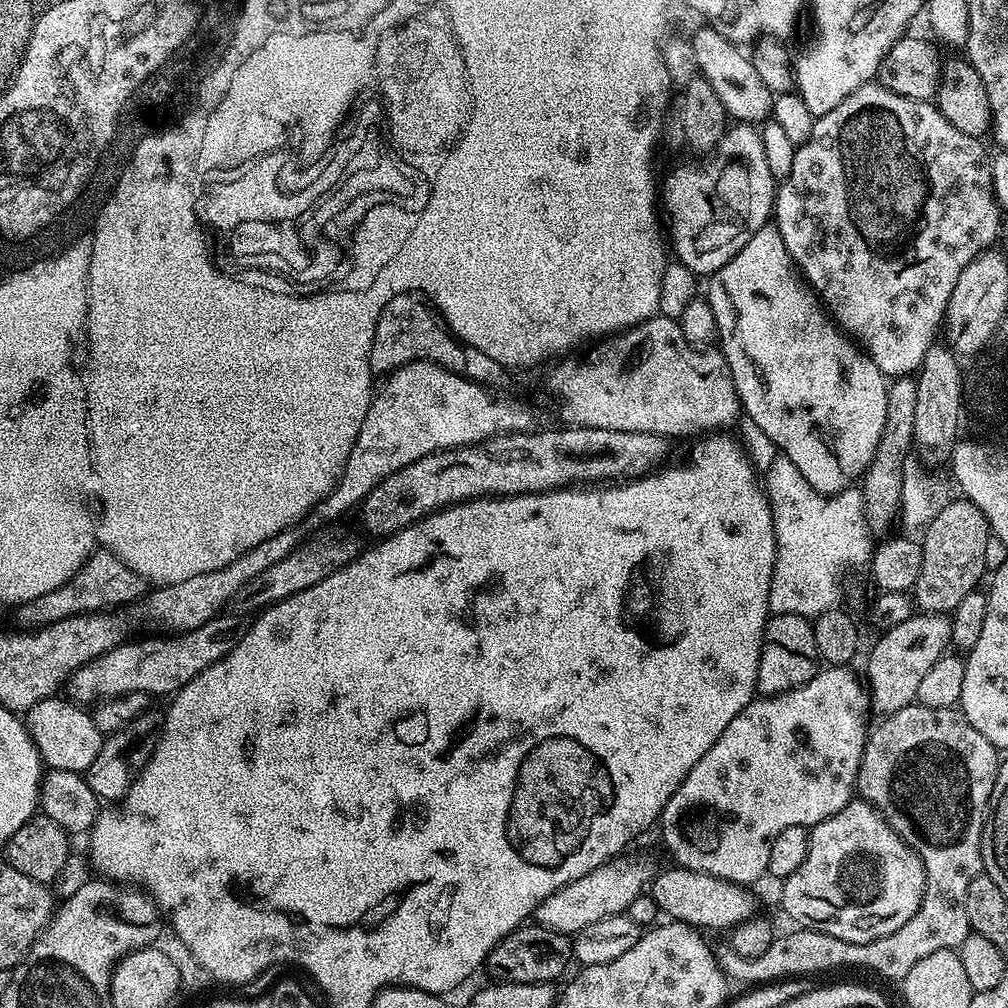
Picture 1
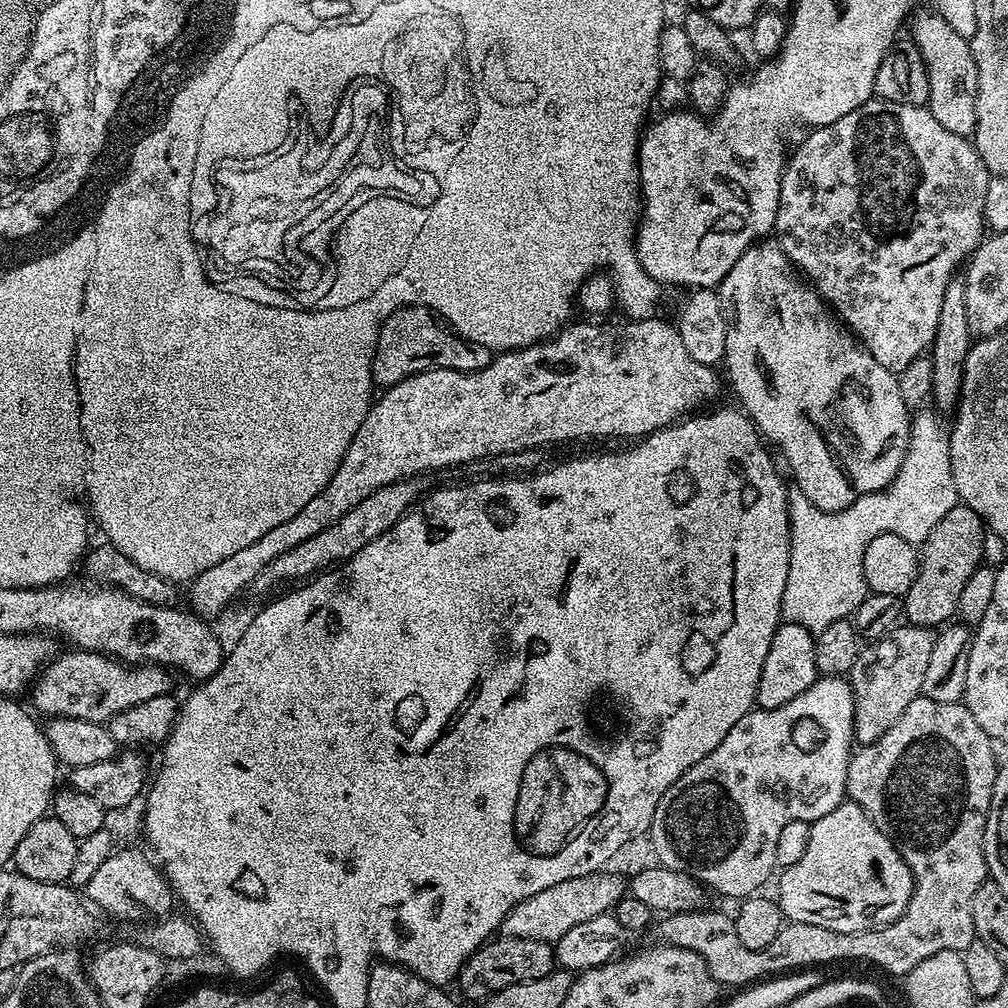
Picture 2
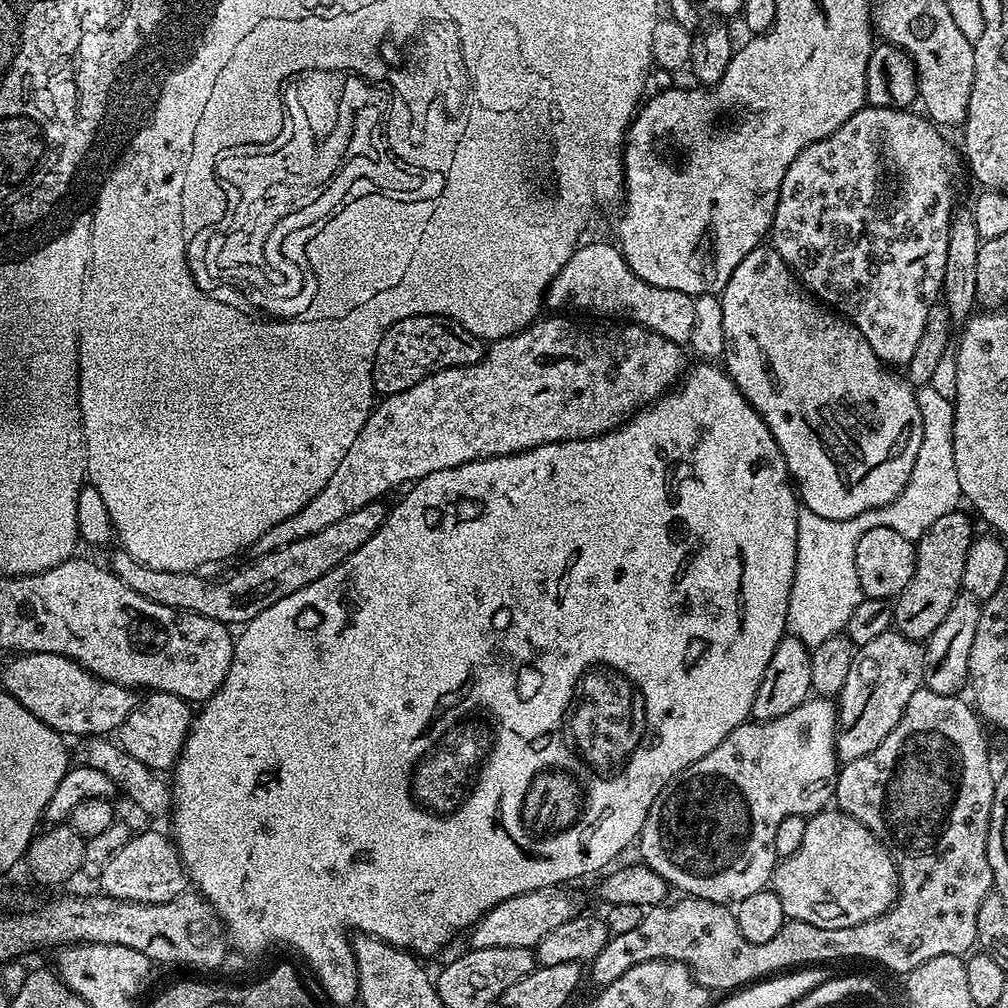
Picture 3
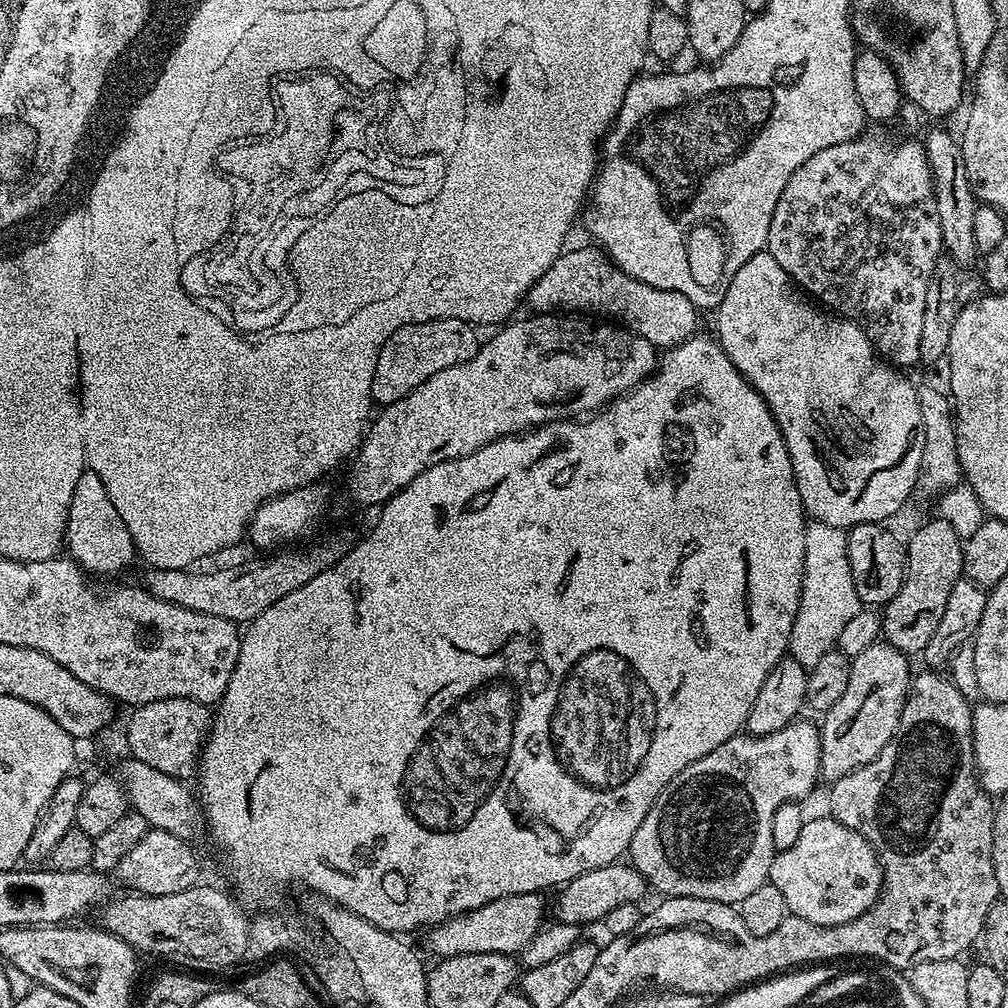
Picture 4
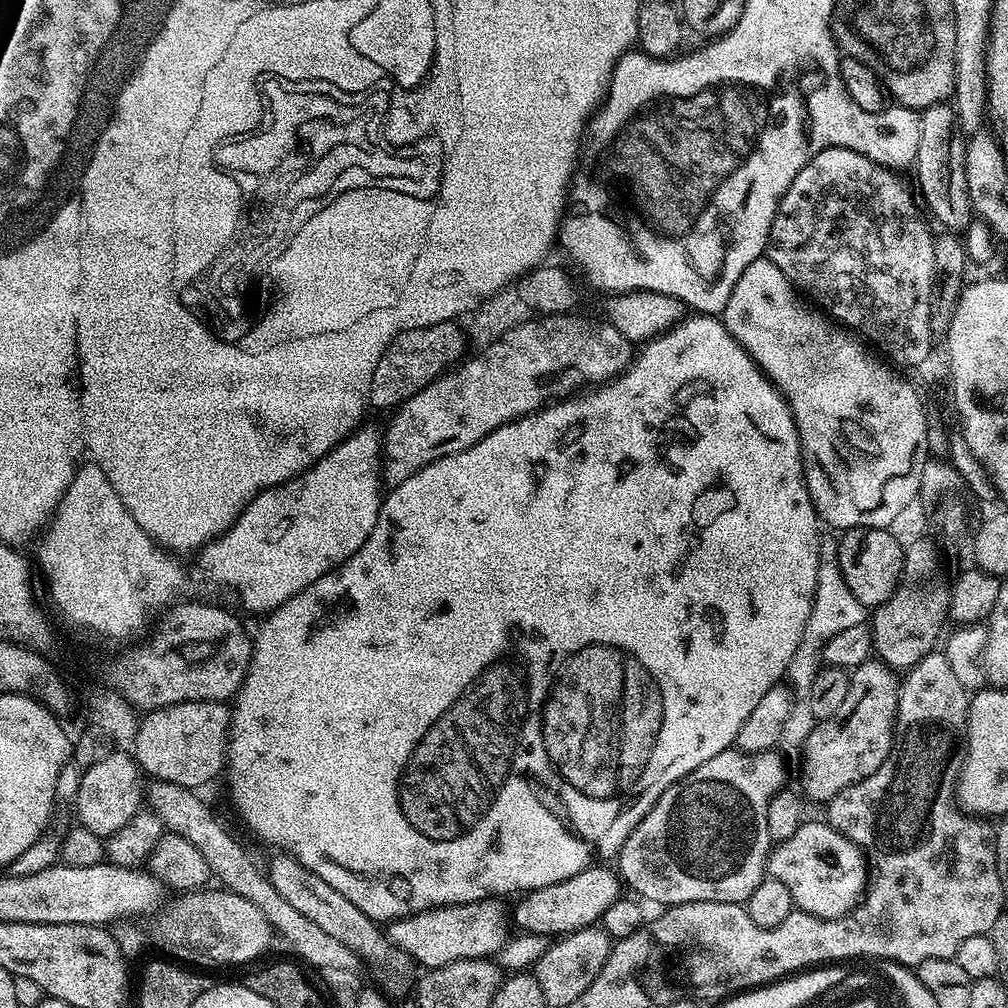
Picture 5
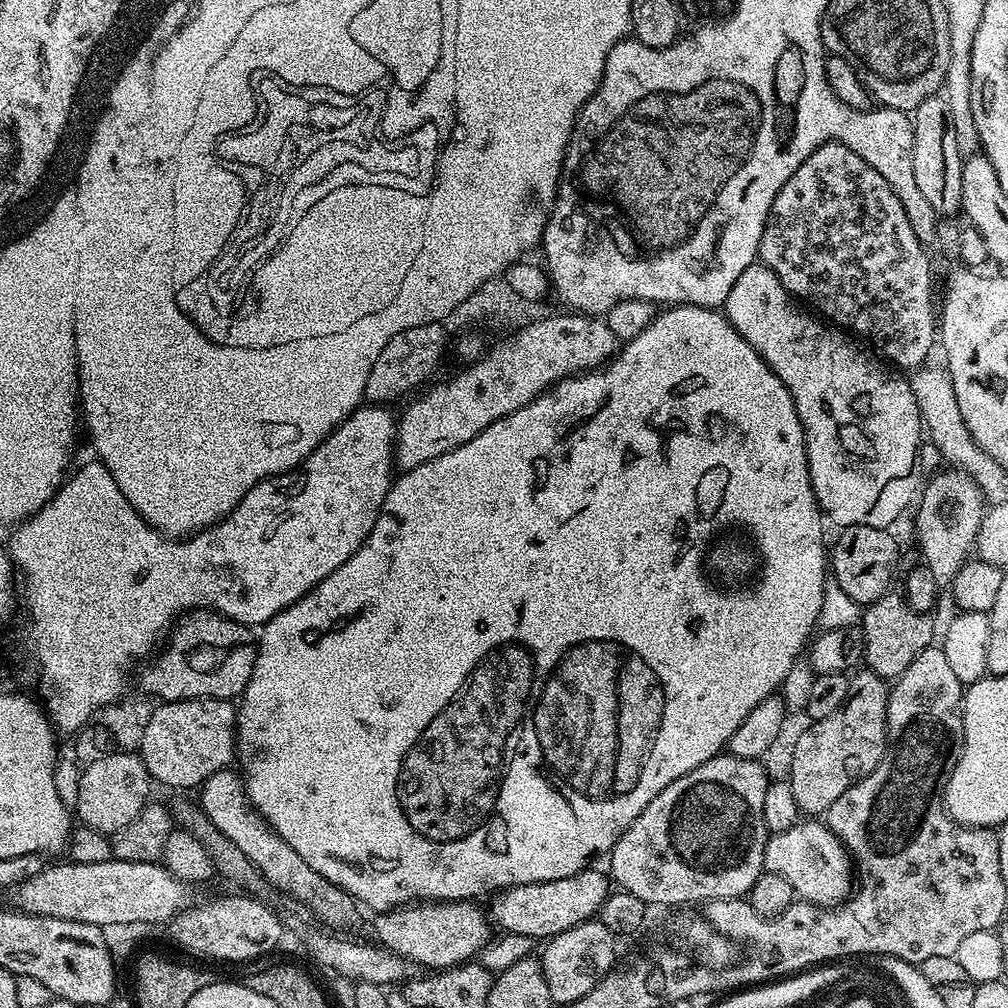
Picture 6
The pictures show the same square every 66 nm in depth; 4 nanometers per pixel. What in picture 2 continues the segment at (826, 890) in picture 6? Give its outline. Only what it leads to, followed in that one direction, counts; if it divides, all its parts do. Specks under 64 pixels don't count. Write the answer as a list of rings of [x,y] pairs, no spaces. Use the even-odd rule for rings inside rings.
[[[842,803],[830,810],[830,814],[812,821],[811,825],[810,843],[802,858],[798,858],[794,866],[783,869],[778,876],[778,880],[786,880],[788,884],[788,902],[796,904],[794,910],[804,910],[802,918],[810,918],[810,922],[824,922],[824,898],[816,888],[820,888],[822,878],[834,878],[834,886],[842,890],[842,934],[876,929],[874,922],[880,920],[876,920],[876,914],[868,910],[870,904],[894,904],[894,918],[897,920],[912,897],[912,871],[889,836],[874,826],[862,806]]]

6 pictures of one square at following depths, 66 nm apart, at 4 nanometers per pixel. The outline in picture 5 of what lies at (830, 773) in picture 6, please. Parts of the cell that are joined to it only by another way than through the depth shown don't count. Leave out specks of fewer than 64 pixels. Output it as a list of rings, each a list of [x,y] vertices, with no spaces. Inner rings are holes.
[[[869,658],[850,672],[850,690],[841,708],[830,718],[819,721],[802,743],[804,750],[804,788],[802,792],[809,801],[827,802],[836,797],[846,786],[870,778],[892,749],[896,730],[896,711],[900,680],[883,660]]]

